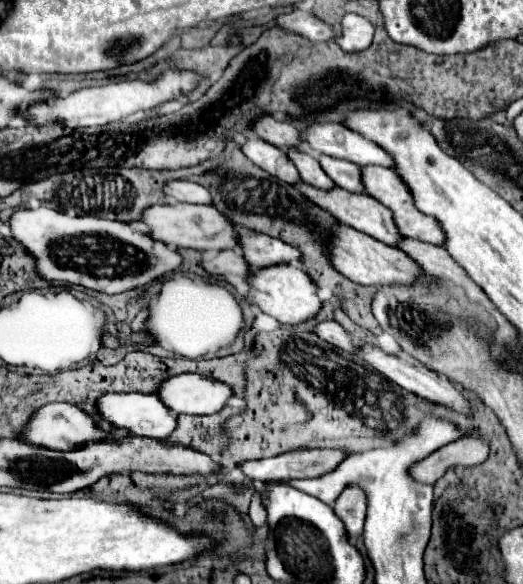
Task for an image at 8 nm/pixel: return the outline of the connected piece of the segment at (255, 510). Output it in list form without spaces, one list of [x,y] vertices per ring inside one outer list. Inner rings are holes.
[[[258,491],[254,493],[254,497],[252,497],[252,503],[250,503],[250,509],[248,509],[248,517],[250,517],[250,521],[252,521],[252,525],[256,527],[256,529],[260,529],[262,525],[264,525],[264,521],[266,521],[266,511],[264,511],[264,505],[258,501]]]

